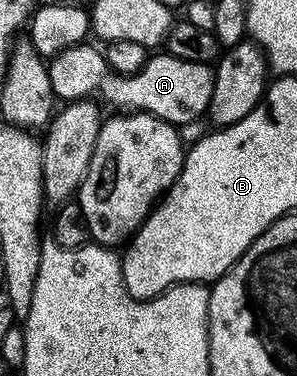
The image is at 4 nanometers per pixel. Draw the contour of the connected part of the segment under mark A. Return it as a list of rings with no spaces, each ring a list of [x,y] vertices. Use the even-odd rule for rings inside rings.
[[[80,44],[65,48],[61,53],[54,55],[47,62],[47,71],[49,72],[49,84],[51,90],[55,93],[56,99],[62,100],[64,103],[74,102],[76,100],[87,100],[92,97],[91,94],[95,89],[99,89],[98,97],[104,103],[108,102],[114,109],[119,112],[142,112],[152,114],[161,120],[172,124],[180,124],[179,122],[191,122],[194,118],[199,118],[208,113],[209,103],[213,96],[213,84],[215,83],[214,69],[205,62],[190,62],[189,60],[181,60],[174,58],[166,52],[159,52],[156,56],[148,57],[145,68],[141,68],[141,72],[136,74],[116,74],[109,72],[107,69],[107,59],[95,46],[87,46],[88,44]]]

